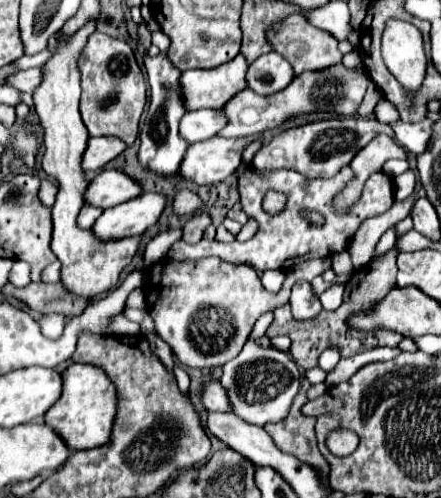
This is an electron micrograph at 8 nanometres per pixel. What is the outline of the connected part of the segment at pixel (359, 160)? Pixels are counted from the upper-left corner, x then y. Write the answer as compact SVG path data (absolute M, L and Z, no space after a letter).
M380 133L362 151L356 153L350 167L354 169L354 175L358 179L366 181L368 175L372 175L374 171L380 171L388 159L406 159L406 151L396 141L392 141L388 135Z

